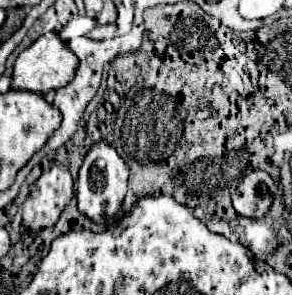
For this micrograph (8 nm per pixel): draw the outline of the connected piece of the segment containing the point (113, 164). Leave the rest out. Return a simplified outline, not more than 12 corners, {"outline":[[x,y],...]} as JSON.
{"outline":[[94,143],[78,175],[78,209],[102,223],[120,209],[126,161]]}

